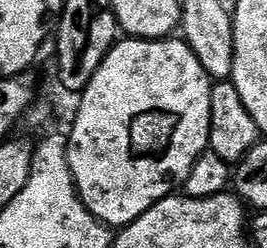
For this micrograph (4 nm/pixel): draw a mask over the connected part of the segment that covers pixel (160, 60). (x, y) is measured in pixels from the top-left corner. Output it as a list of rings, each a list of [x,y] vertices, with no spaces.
[[[128,38],[116,41],[115,47],[105,56],[101,68],[97,68],[93,80],[81,92],[83,98],[79,102],[79,111],[75,114],[75,123],[71,126],[71,139],[66,139],[67,167],[71,169],[71,179],[75,182],[75,191],[85,204],[85,208],[98,222],[108,228],[122,228],[137,220],[153,204],[163,198],[170,198],[182,187],[183,181],[189,176],[189,168],[203,155],[204,150],[211,144],[211,113],[209,112],[209,96],[213,79],[201,68],[201,60],[193,56],[186,42],[170,38]]]

